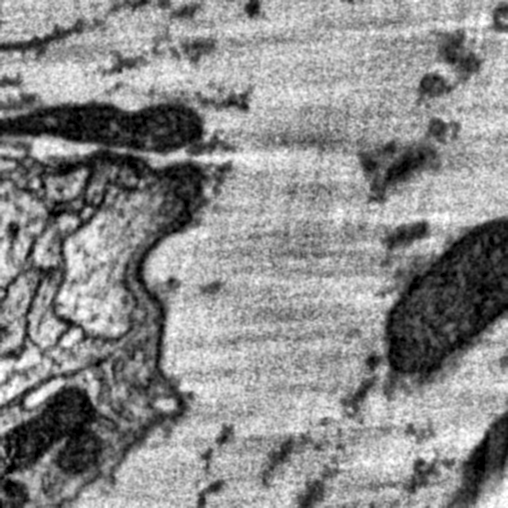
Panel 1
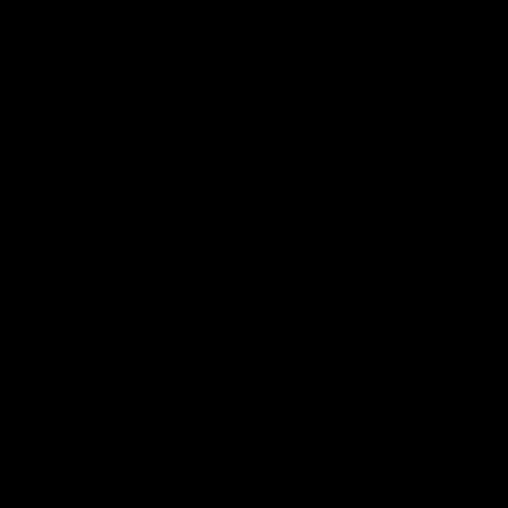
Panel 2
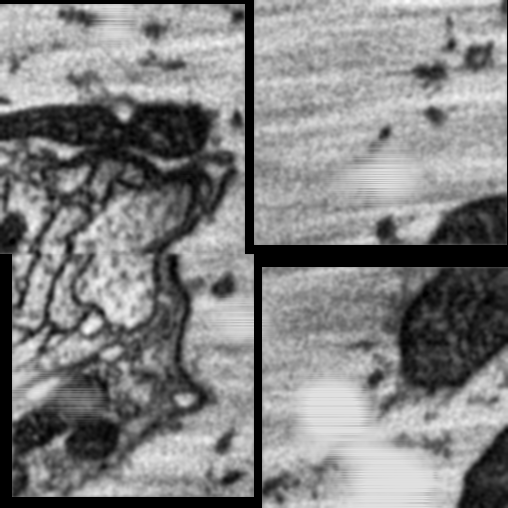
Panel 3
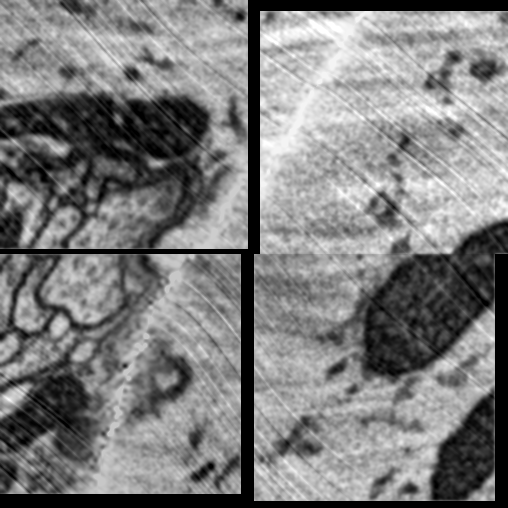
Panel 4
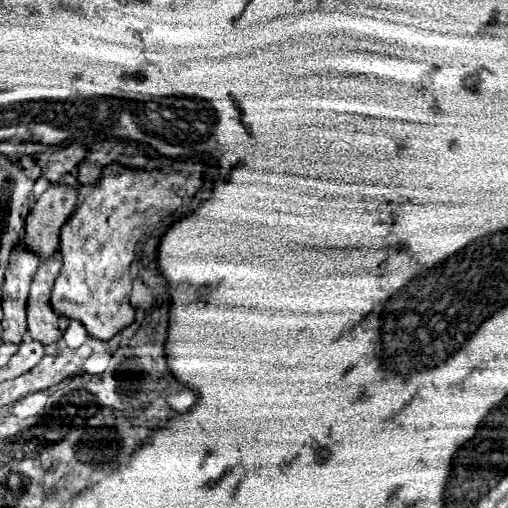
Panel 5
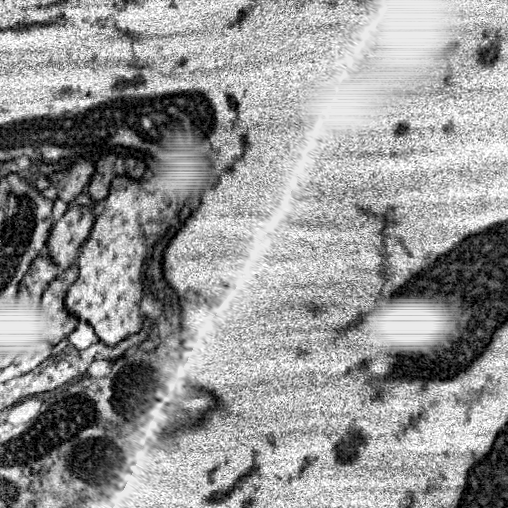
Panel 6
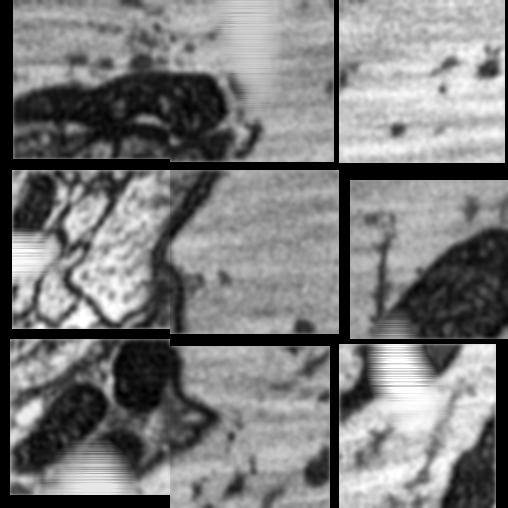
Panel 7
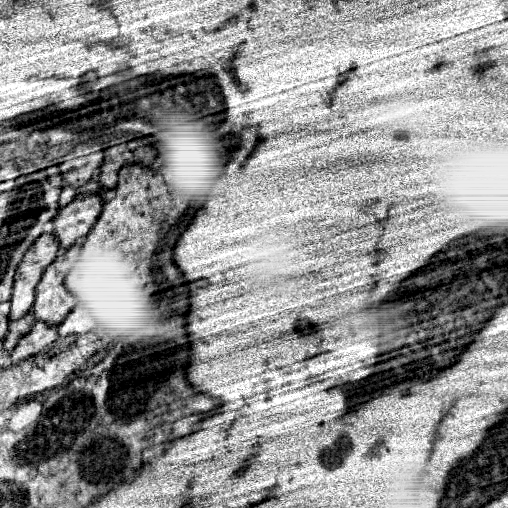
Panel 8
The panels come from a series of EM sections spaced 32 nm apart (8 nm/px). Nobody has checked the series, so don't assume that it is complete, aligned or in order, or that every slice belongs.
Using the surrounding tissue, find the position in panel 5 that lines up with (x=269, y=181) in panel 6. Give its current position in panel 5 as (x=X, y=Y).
(x=278, y=173)

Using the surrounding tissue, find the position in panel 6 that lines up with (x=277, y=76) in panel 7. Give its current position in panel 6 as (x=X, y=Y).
(x=270, y=83)

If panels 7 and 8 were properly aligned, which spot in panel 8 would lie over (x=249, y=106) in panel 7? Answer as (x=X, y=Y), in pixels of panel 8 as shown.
(x=251, y=109)

